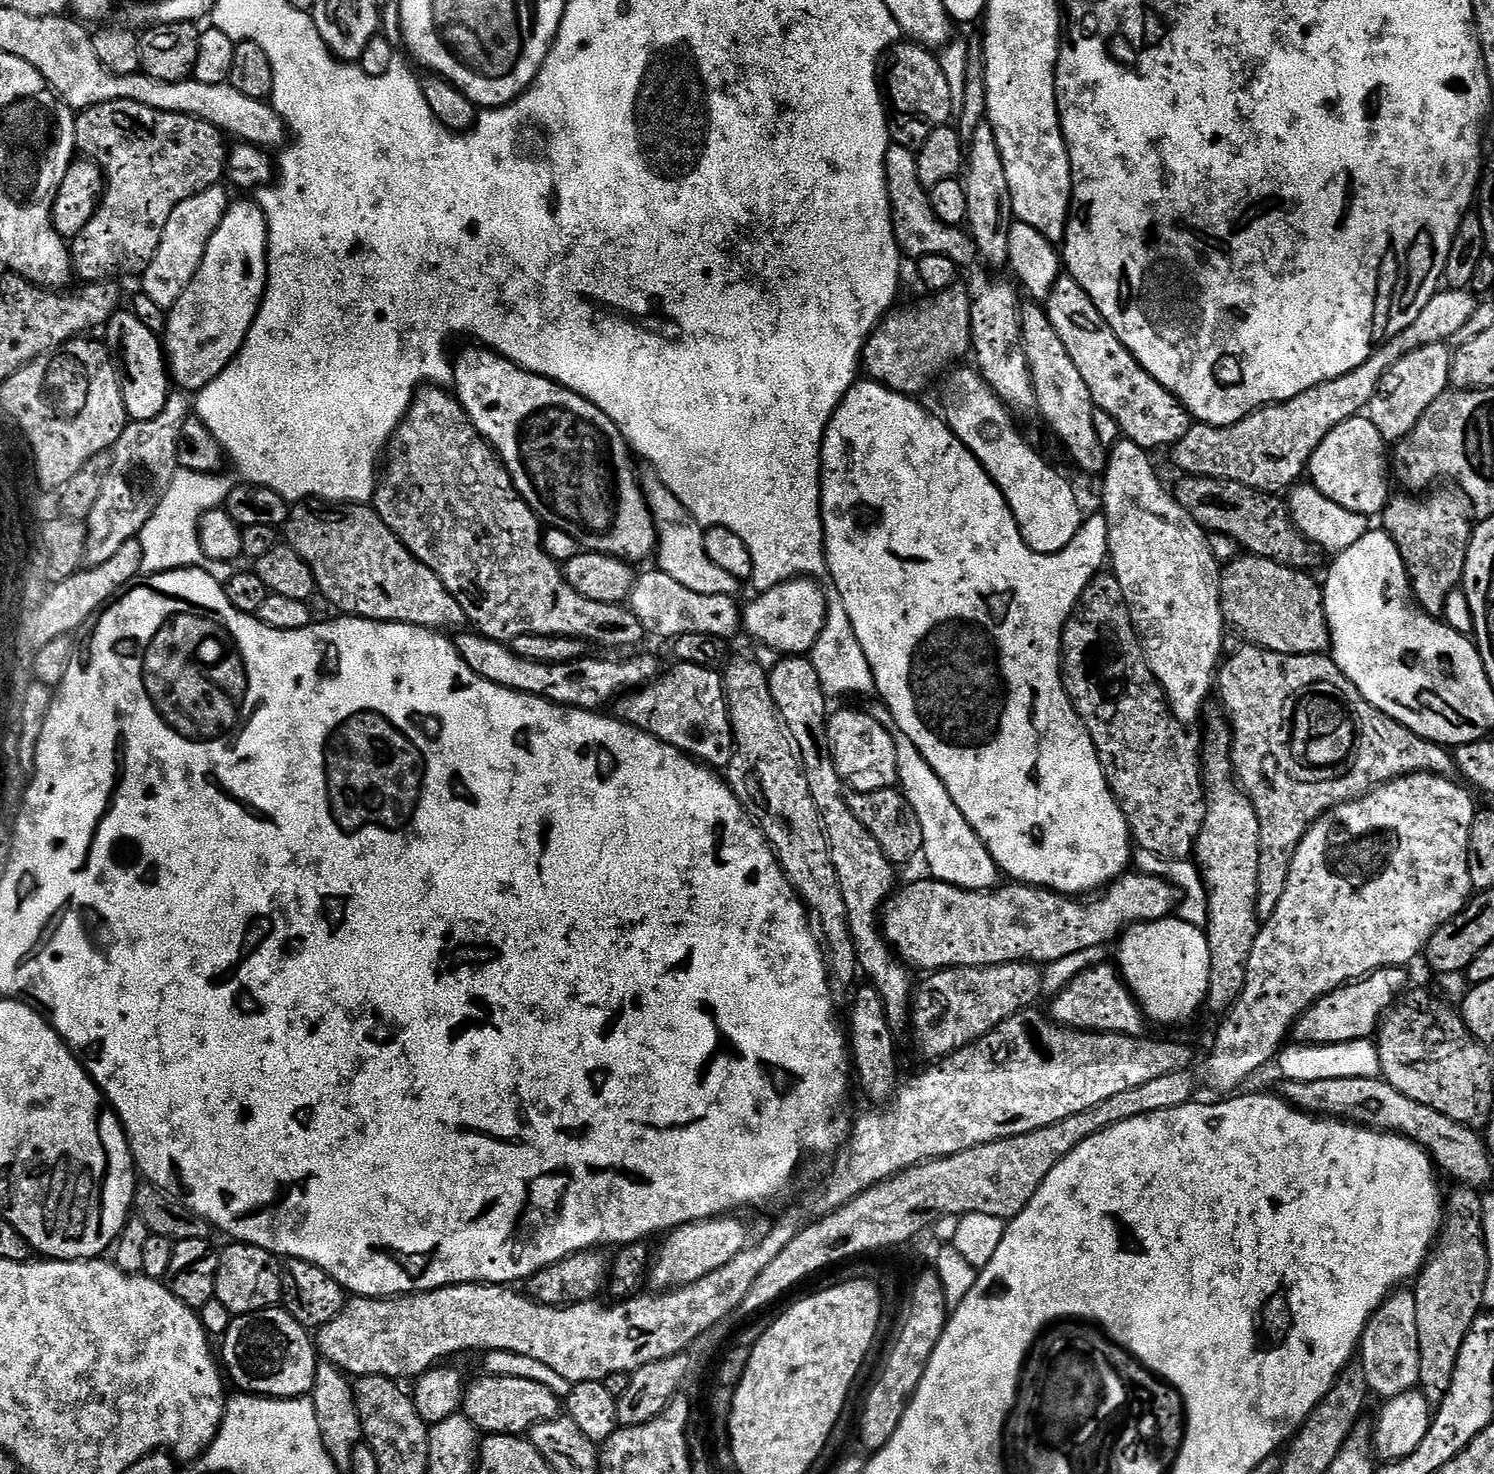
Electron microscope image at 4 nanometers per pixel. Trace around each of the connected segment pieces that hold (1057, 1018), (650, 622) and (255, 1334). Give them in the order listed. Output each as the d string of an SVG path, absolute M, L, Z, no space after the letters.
M1105 962L1077 974L1051 1001L1051 1019L1057 1024L1064 1025L1065 1028L1086 1032L1113 1032L1123 1036L1145 1035L1145 1014L1132 997L1128 985L1124 983L1124 977L1110 965L1111 963Z
M653 570L641 571L632 587L630 607L632 613L642 622L645 633L649 637L661 636L667 642L676 640L677 637L690 634L716 635L732 638L732 635L742 628L742 608L731 596L707 596L694 594L694 590L686 590L686 586L674 582L670 574Z
M283 1307L233 1318L228 1333L222 1337L222 1344L222 1364L227 1379L231 1383L233 1380L241 1393L265 1398L304 1398L311 1393L315 1384L318 1349L309 1329L302 1327Z

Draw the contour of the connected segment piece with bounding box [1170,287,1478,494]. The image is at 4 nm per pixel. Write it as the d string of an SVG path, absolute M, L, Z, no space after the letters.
M1445 287L1443 290L1437 290L1434 298L1430 298L1430 302L1426 302L1422 314L1418 314L1418 318L1414 318L1414 322L1410 322L1410 326L1406 326L1406 330L1399 332L1393 340L1384 341L1373 351L1370 358L1366 358L1366 362L1362 362L1362 366L1358 366L1350 374L1342 374L1330 382L1322 382L1282 404L1269 404L1258 408L1252 415L1234 422L1230 426L1215 428L1209 424L1193 423L1192 429L1177 444L1172 445L1170 455L1172 455L1173 462L1181 468L1179 470L1181 473L1189 476L1209 476L1215 480L1233 480L1273 494L1283 493L1283 488L1291 489L1301 479L1299 476L1305 475L1306 469L1309 467L1309 460L1322 440L1343 420L1359 416L1369 407L1371 400L1379 390L1379 383L1382 382L1383 376L1390 371L1391 367L1404 355L1416 351L1418 347L1451 341L1452 336L1458 330L1462 330L1462 326L1466 326L1466 322L1474 314L1477 303L1477 297L1468 288Z

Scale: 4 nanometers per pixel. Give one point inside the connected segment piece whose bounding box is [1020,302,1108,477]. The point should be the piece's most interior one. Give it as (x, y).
(1062, 398)

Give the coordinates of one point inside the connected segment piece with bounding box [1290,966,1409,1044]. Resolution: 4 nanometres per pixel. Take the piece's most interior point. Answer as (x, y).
(1353, 1012)

